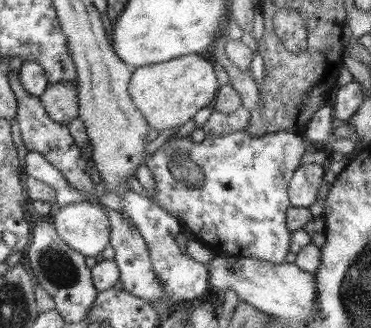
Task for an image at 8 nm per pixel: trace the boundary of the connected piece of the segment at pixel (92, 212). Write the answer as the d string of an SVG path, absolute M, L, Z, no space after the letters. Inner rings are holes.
M84 201L60 207L53 224L64 243L85 257L96 257L110 241L107 213L94 203Z

